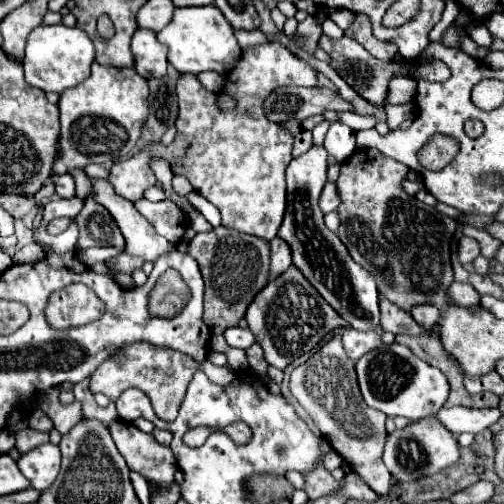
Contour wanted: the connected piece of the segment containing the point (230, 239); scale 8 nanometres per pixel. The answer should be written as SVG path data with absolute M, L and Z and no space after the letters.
M216 227L208 233L198 233L190 243L188 243L188 253L198 261L202 277L204 277L204 323L212 329L212 333L220 335L228 327L236 327L238 321L244 317L248 305L256 297L256 293L268 283L270 279L270 245L264 239L244 235L234 229L226 227Z

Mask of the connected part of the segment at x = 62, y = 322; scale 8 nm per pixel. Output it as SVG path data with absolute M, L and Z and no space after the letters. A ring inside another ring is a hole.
M72 283L50 297L46 319L58 321L56 329L70 329L76 325L86 325L100 319L104 313L104 303L96 297L92 289L80 283Z

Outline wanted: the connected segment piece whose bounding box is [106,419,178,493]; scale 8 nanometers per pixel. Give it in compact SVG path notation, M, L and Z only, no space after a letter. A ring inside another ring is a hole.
M122 419L110 421L106 427L108 427L120 455L126 459L128 467L132 471L140 473L150 485L154 485L154 493L162 491L164 487L170 487L174 483L174 473L176 473L178 467L176 467L176 459L174 459L174 453L172 453L170 447L160 445L152 435L140 431L134 423L128 423L128 421L122 421Z

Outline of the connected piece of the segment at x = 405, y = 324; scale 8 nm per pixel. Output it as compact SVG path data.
M380 295L380 311L382 311L382 327L384 331L392 333L406 333L406 335L420 335L424 329L412 319L412 315L404 309L398 309L386 297Z

